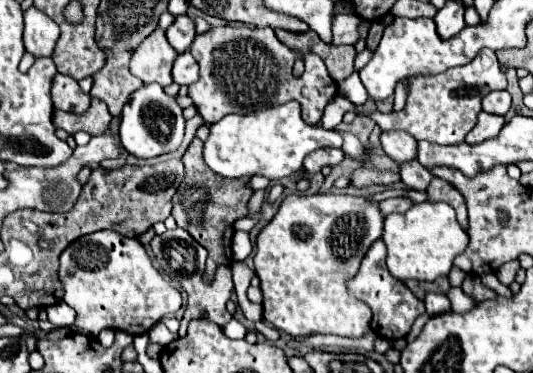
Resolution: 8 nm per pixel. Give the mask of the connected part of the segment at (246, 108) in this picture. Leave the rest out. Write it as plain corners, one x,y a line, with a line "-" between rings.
225,24
225,26
215,26
209,28
205,34
195,36
189,52
201,66
201,78
189,86
189,96
205,120
205,124
219,122
227,114
251,114
253,110
269,108
269,106
279,106
289,100
299,100
301,104
301,116
305,118
307,124
319,124
325,106
337,96
337,82
329,76
323,60
315,54
305,56
305,72
297,78
291,72
293,66
293,52
281,44
271,28
255,28
249,24

